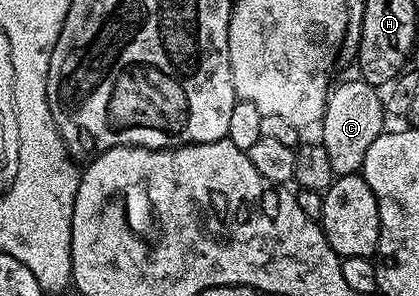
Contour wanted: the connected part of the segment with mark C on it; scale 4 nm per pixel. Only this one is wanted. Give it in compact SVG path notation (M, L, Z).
M355 78L355 80L346 80L343 84L335 83L330 95L327 96L326 112L320 121L320 129L322 128L320 143L322 149L328 154L328 162L332 162L335 177L361 173L364 154L368 154L368 146L372 146L372 142L376 142L376 138L382 135L384 131L382 123L387 123L388 117L384 111L383 97L380 92L378 96L378 92L379 89L367 80Z

